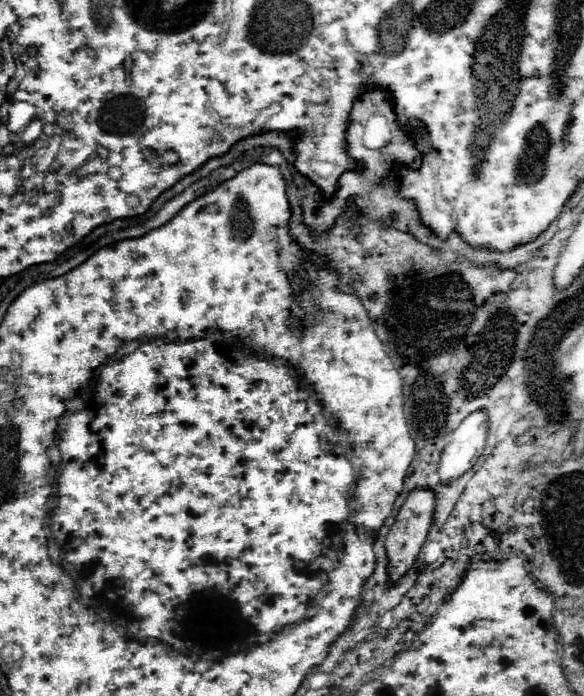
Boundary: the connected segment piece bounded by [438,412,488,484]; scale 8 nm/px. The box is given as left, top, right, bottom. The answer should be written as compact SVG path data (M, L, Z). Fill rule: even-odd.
M474 412L450 434L450 442L444 448L438 464L438 476L442 484L452 484L478 462L484 450L486 430L486 414Z

